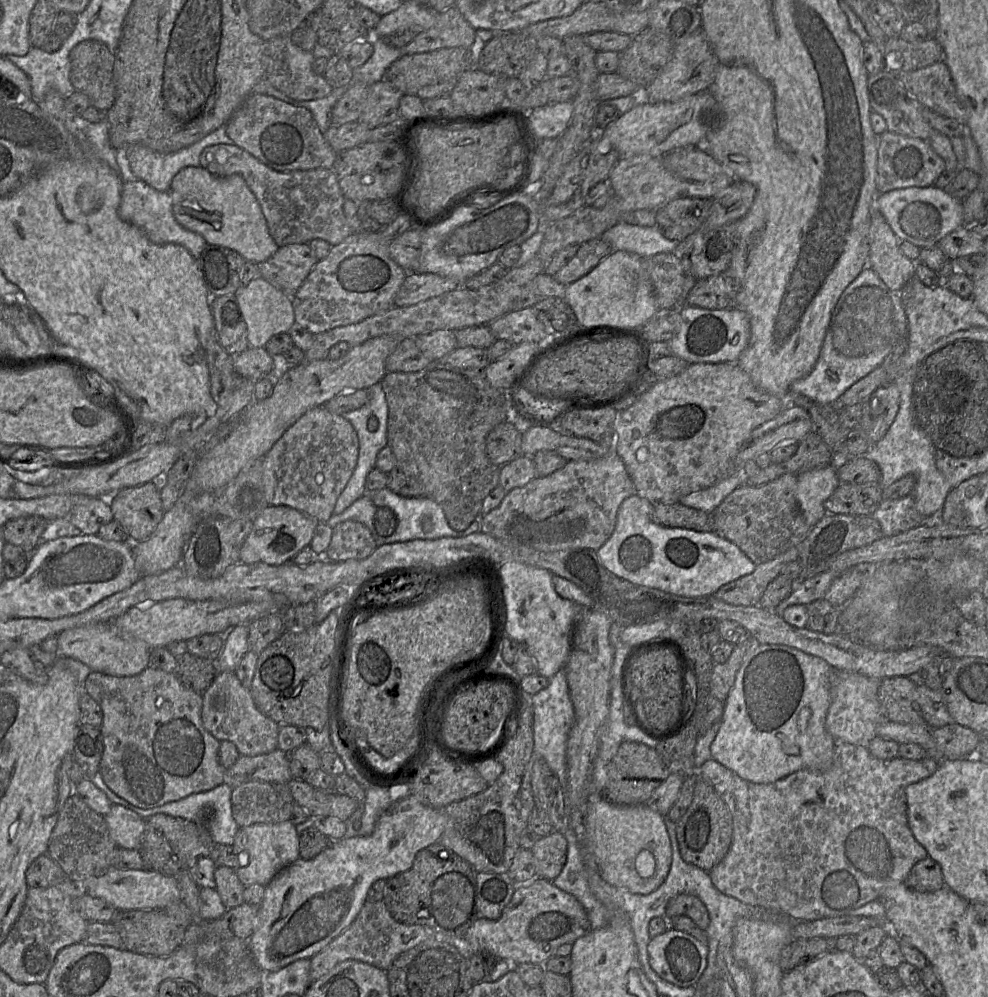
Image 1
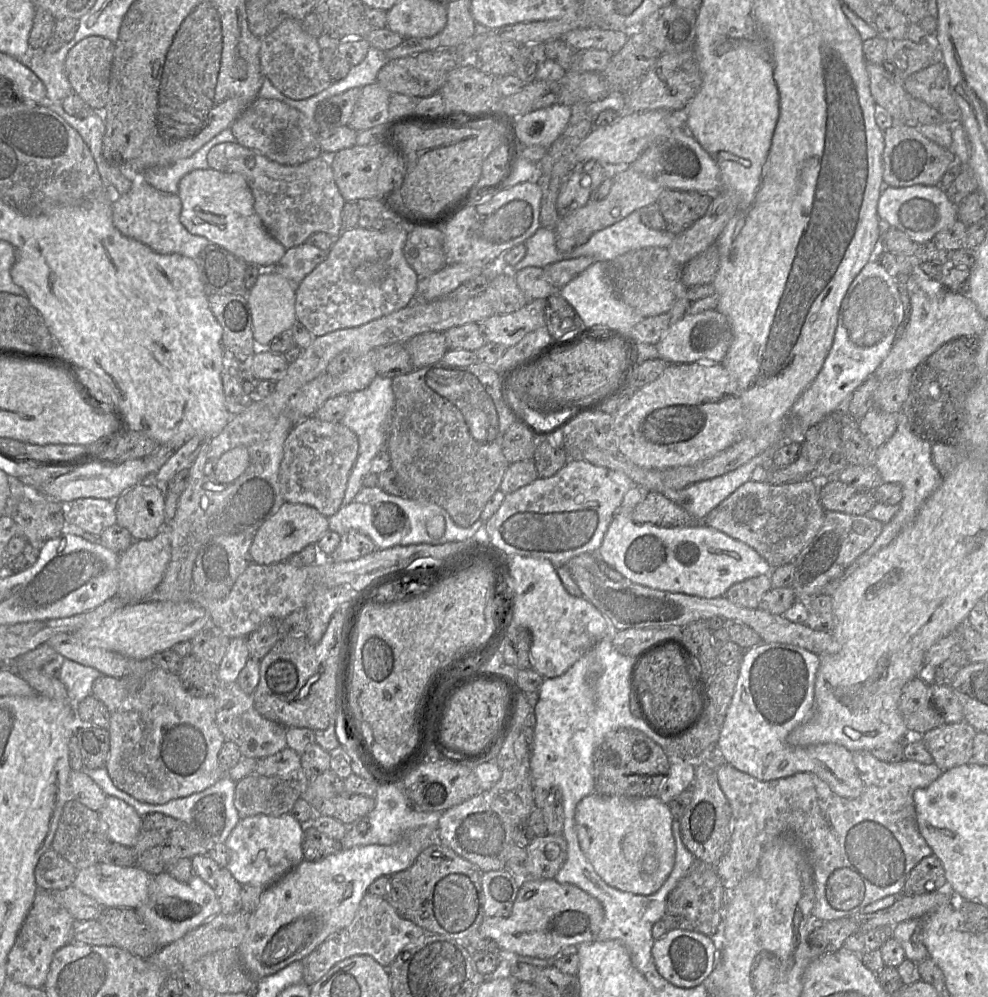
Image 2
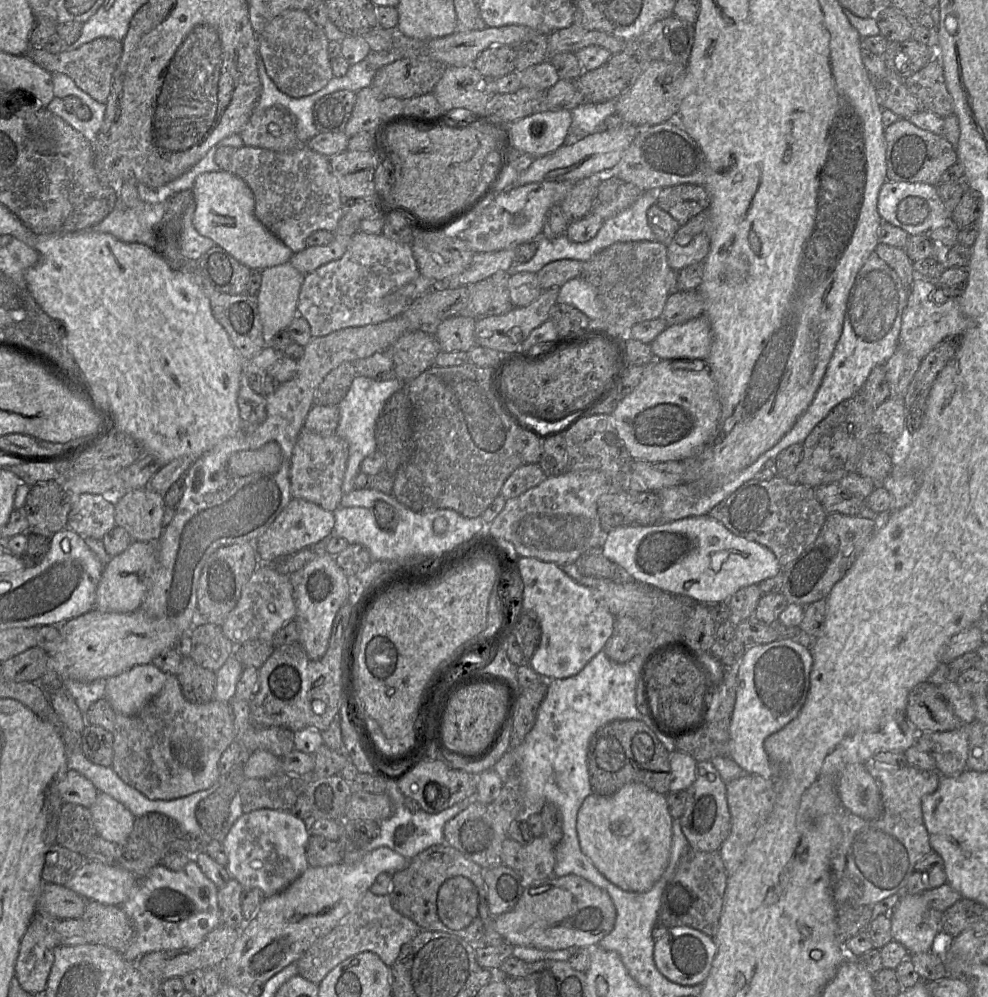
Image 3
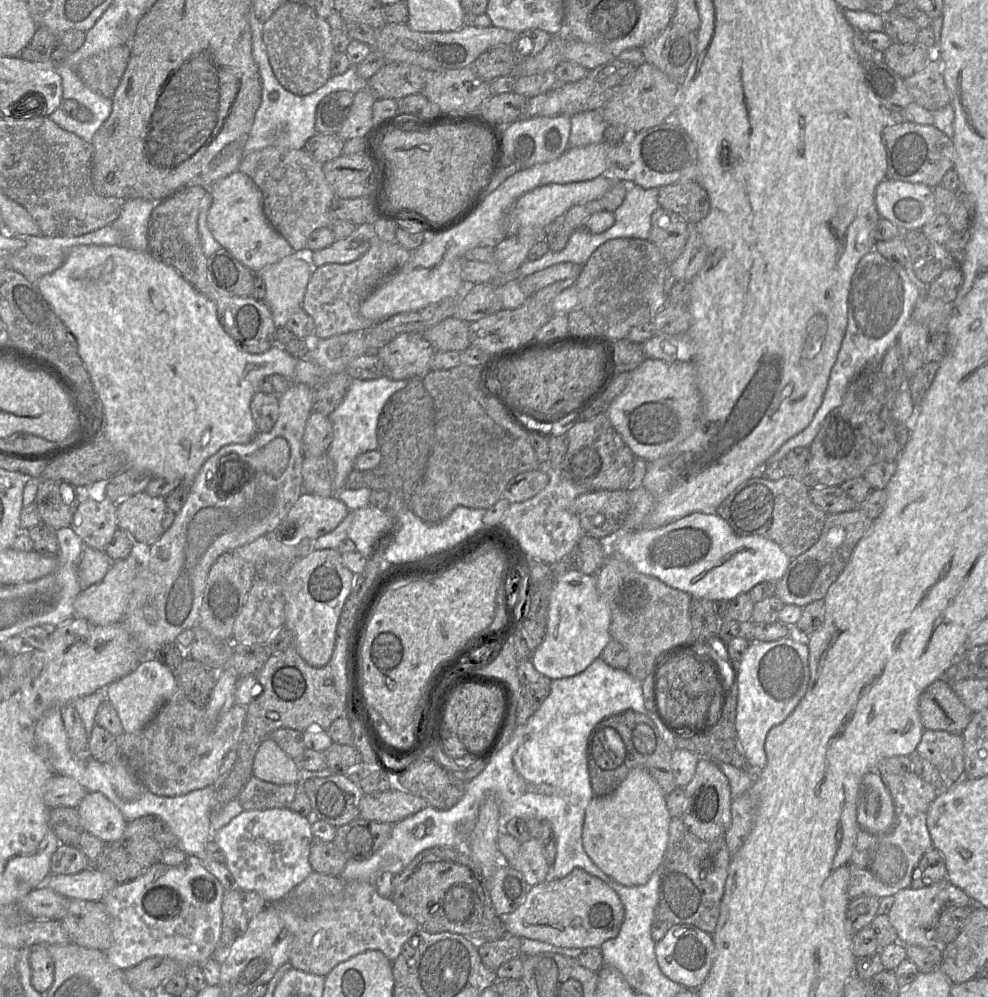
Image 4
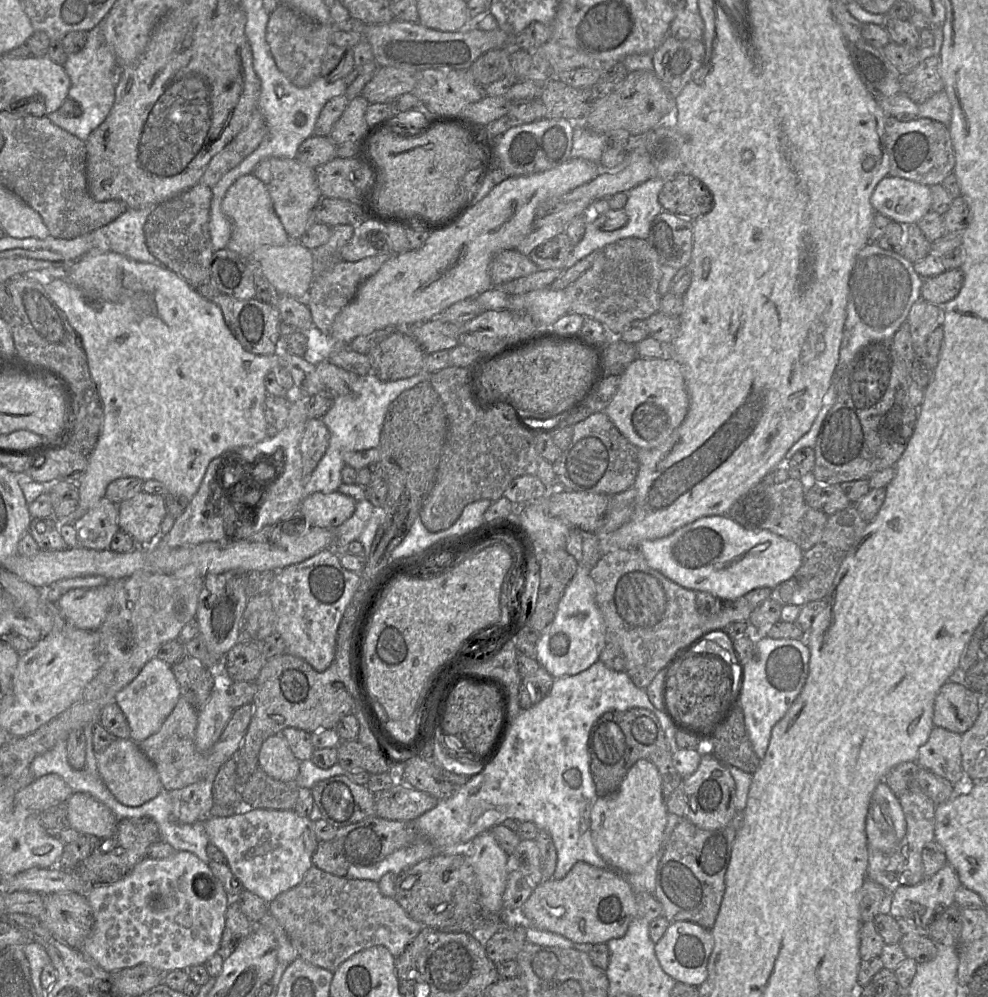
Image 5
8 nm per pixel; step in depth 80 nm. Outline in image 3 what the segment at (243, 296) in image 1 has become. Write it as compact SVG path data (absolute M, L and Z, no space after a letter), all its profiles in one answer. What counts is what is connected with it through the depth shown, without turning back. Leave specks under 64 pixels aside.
M289 262L261 271L262 282L256 297L263 339L271 345L275 334L286 329L298 315L298 298L304 275Z

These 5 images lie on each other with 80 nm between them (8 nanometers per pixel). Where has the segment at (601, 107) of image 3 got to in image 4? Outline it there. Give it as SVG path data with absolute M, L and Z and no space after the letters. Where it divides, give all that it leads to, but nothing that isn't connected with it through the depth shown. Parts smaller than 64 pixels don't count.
M601 109L584 111L571 116L568 148L586 146L604 141L607 126Z

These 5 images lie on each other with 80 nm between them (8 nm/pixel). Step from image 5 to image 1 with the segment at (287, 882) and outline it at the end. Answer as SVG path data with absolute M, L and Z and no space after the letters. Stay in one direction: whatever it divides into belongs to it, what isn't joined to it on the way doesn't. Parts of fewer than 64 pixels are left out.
M290 820L280 823L259 823L239 828L232 844L238 856L245 852L248 864L234 869L243 885L260 884L268 885L272 879L285 867L299 859L299 833L296 825Z

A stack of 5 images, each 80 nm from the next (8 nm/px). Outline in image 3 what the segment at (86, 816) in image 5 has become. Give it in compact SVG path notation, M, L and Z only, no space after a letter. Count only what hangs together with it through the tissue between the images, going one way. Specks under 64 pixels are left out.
M100 792L88 809L99 837L120 846L126 843L136 818L123 804Z

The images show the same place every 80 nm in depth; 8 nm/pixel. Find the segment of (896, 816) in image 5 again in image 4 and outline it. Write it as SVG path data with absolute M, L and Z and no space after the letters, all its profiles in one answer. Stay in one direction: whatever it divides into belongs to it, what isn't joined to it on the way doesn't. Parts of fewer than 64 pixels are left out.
M877 770L865 774L862 779L858 801L857 821L872 834L890 831L895 821L895 808L889 789Z

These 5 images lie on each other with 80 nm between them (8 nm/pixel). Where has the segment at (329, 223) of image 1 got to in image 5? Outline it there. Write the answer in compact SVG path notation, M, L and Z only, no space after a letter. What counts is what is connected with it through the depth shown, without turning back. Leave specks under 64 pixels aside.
M269 157L260 161L252 174L261 180L272 200L273 208L287 235L292 241L299 241L307 228L314 222L314 208L322 198L315 168L296 158Z

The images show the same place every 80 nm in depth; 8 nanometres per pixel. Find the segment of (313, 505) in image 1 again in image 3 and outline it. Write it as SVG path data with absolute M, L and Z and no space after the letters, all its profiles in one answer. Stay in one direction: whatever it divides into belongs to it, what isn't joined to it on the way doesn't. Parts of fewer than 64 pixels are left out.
M303 427L291 457L290 483L292 497L313 502L327 511L334 512L340 507L343 495L342 483L348 456L348 443L336 434L324 437Z

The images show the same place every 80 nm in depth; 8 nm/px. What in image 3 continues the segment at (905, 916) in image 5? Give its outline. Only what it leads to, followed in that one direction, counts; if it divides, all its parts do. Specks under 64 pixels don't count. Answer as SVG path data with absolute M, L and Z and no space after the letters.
M901 893L889 914L893 940L901 943L910 954L933 951L933 943L941 931L942 912L932 908L922 893Z

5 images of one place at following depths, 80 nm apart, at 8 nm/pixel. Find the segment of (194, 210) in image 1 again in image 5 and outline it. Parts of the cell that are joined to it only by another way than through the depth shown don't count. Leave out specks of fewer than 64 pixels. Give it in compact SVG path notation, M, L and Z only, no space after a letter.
M253 174L241 176L229 187L221 209L232 226L227 249L248 262L253 262L255 252L262 246L282 246L291 241L275 213L265 184Z

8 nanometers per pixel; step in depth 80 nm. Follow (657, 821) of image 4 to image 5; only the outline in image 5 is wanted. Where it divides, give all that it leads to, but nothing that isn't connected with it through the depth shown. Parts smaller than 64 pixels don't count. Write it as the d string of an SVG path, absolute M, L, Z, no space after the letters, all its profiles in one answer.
M638 760L629 769L619 788L610 795L598 797L591 809L591 835L598 854L625 874L640 872L661 847L668 813L658 769L648 760Z

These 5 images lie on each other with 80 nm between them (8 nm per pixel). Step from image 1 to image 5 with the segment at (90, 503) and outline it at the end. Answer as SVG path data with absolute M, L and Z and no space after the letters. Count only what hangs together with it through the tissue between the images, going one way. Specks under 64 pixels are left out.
M103 497L73 525L78 546L93 550L107 550L114 535L120 530L118 504Z

